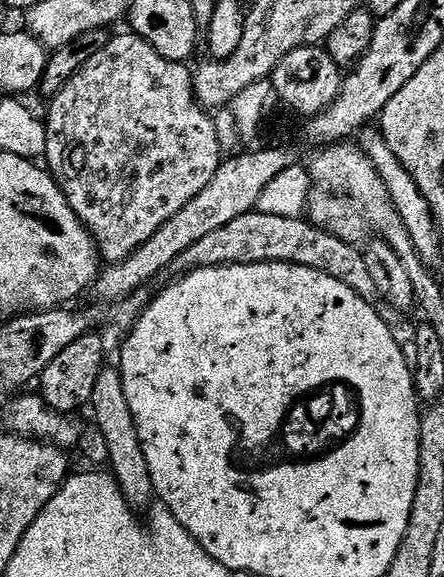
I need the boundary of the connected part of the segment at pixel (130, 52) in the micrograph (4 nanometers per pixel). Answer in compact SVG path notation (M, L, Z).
M135 34L127 35L115 35L111 38L108 46L104 46L104 50L97 52L64 85L60 93L62 116L55 118L54 128L52 124L52 131L46 137L46 155L44 157L49 171L58 182L58 187L66 195L66 201L69 202L70 208L88 229L93 243L94 240L98 243L98 248L102 251L107 265L118 264L124 258L128 258L136 249L144 246L144 242L148 242L148 238L152 238L152 234L156 234L156 230L160 230L160 226L164 226L164 222L168 222L168 218L172 218L174 214L180 214L180 210L184 210L184 206L188 206L188 202L192 202L192 198L196 198L196 194L200 194L200 190L204 190L204 186L208 186L208 182L212 182L218 165L224 159L224 149L218 142L214 121L194 98L194 81L191 69L186 69L185 63L168 61L161 57L152 45L142 40L141 37Z

